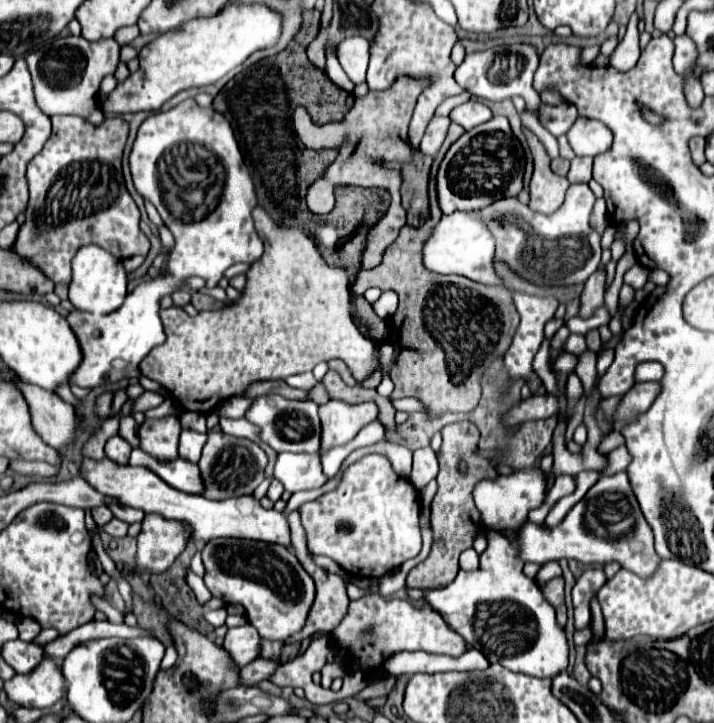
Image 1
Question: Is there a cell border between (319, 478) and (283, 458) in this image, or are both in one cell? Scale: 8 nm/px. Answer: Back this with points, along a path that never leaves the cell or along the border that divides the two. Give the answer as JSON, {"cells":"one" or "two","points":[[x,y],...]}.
{"cells":"one","points":[[304,477]]}

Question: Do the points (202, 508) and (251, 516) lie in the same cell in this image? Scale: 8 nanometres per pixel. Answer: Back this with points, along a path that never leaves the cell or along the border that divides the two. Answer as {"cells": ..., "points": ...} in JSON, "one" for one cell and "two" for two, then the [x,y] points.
{"cells":"one","points":[[241,522]]}

